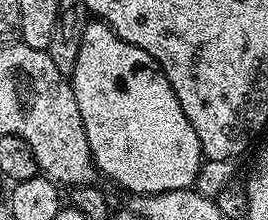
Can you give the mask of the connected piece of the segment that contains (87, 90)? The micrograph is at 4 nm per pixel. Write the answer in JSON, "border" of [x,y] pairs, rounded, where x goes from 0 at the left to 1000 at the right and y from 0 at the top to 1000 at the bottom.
{"border":[[[340,100],[313,136],[299,241],[257,359],[287,445],[287,500],[302,500],[340,714],[381,795],[388,782],[422,832],[448,836],[474,882],[522,891],[582,891],[616,864],[675,864],[731,832],[743,759],[765,745],[735,591],[720,591],[705,536],[690,536],[690,500],[675,500],[675,464],[660,464],[631,355],[616,355],[556,241],[474,200],[407,114]]]}

